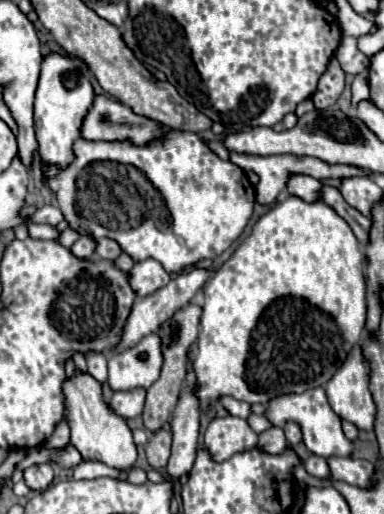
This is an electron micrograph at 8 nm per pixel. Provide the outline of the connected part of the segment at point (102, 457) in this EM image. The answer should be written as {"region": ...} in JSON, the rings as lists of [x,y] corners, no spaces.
{"region":[[[75,368],[71,376],[63,382],[65,396],[65,420],[71,428],[71,444],[79,450],[79,454],[87,460],[105,462],[117,470],[129,470],[135,464],[137,448],[133,442],[131,428],[125,418],[113,412],[113,408],[103,400],[103,386],[89,372],[81,372]]]}

